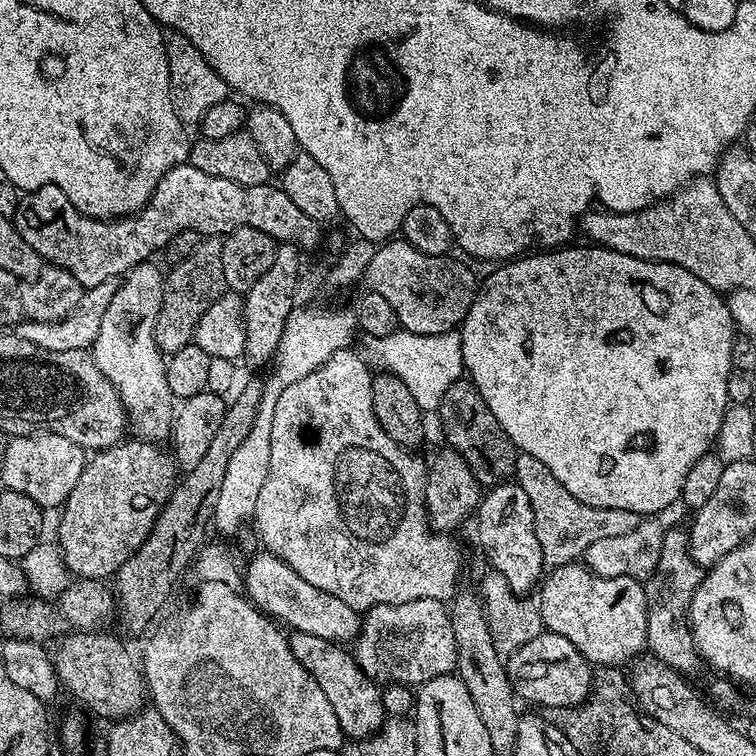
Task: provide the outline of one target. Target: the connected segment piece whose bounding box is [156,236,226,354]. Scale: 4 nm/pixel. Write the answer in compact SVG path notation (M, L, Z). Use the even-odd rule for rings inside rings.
M207 236L198 244L195 256L175 265L166 276L164 285L164 307L160 309L156 319L156 341L160 351L171 354L182 350L182 346L193 343L198 326L198 318L206 314L206 310L218 297L224 295L224 267L222 266L223 239L219 236Z

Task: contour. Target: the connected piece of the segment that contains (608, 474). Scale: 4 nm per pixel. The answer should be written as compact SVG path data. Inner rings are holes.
M599 246L572 247L536 250L493 267L496 269L475 293L475 300L458 328L464 366L469 373L472 371L470 379L473 386L478 394L482 394L486 406L490 406L490 414L498 418L498 426L502 426L517 449L543 462L550 469L550 474L554 474L554 478L558 478L558 482L562 482L562 486L566 486L578 502L599 508L660 514L656 512L666 511L675 500L681 499L690 466L694 466L694 462L698 462L698 458L715 445L722 418L730 407L728 375L734 339L732 315L715 291L710 290L707 284L701 284L697 276L682 266L634 258Z

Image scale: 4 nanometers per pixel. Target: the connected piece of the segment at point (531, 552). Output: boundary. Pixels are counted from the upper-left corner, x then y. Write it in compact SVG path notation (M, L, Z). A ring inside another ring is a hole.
M501 482L491 485L481 495L480 506L474 513L476 536L480 539L480 548L488 555L491 567L506 582L510 582L512 591L528 594L541 583L546 565L542 558L542 546L538 546L538 534L534 530L534 510L526 490L515 482ZM541 571L541 572L540 572Z

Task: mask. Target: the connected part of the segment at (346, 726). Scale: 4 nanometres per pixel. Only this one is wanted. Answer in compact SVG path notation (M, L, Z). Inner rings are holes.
M293 631L288 636L290 650L294 650L294 658L306 666L306 670L316 679L318 686L322 686L322 694L334 706L334 714L338 714L338 722L342 726L345 737L352 736L357 742L363 742L372 736L384 725L386 711L381 696L381 685L376 685L364 673L365 669L355 658L351 651L348 652L343 643L320 638L318 634Z

